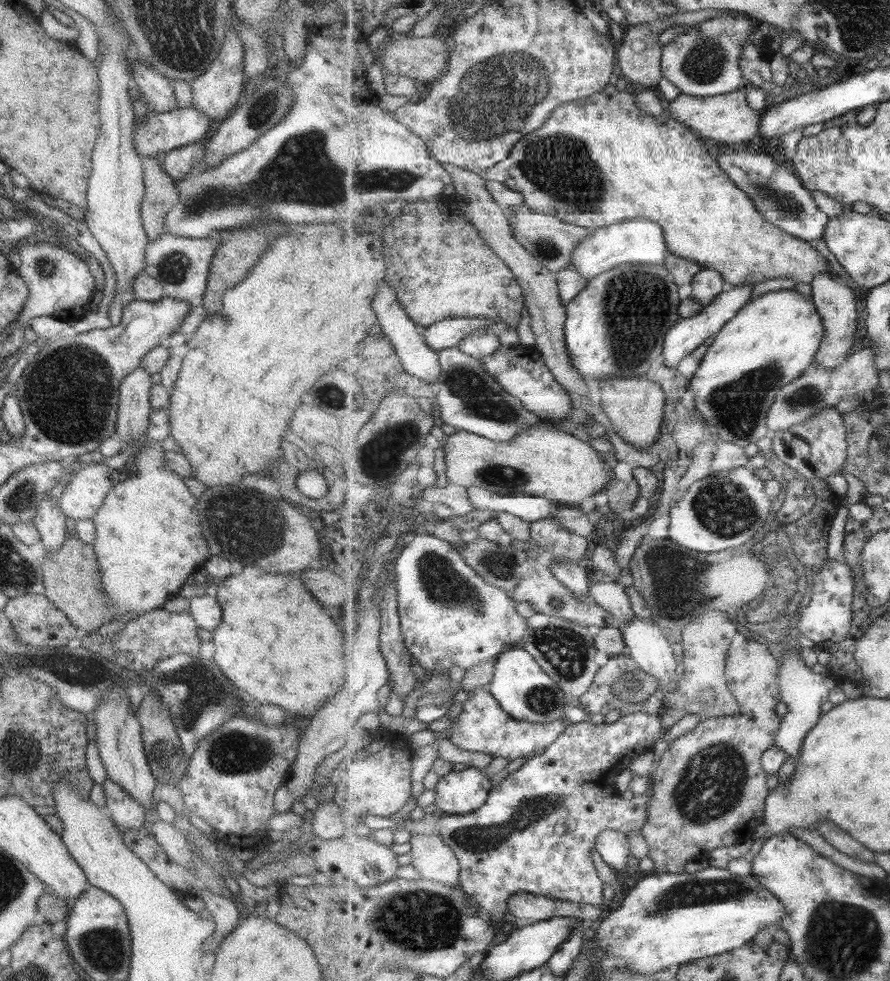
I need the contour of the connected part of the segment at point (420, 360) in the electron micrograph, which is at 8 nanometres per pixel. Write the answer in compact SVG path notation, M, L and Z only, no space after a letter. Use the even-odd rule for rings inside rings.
M387 279L381 282L381 288L379 288L379 292L375 294L373 309L377 311L377 318L379 319L377 330L383 332L390 340L390 343L393 344L405 371L410 376L418 377L427 383L432 382L436 387L442 370L439 352L435 351L426 343L423 329L419 327L411 317L409 317L409 313L405 312L405 309L402 308L398 299L397 290L393 290L393 286L389 284Z

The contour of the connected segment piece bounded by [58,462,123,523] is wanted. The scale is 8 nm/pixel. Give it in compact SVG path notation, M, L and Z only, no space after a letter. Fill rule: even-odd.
M102 462L90 463L72 474L58 500L59 509L72 523L90 519L95 515L105 495L121 480L122 472L104 466Z

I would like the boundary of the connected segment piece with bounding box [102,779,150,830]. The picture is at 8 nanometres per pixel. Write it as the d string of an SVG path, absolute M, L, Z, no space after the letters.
M107 779L102 782L105 806L111 813L112 823L120 828L138 830L150 817L144 806L131 799L117 783Z

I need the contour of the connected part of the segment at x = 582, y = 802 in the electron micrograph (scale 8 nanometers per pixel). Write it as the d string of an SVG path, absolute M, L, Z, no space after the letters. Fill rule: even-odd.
M635 712L635 714L622 715L617 722L611 724L605 722L595 724L588 719L580 723L568 724L565 732L551 746L545 748L541 755L529 758L519 769L510 773L501 781L497 787L493 787L487 803L482 808L470 814L463 815L439 813L439 822L437 824L439 836L444 841L444 844L450 847L460 860L459 887L470 896L471 900L475 900L479 904L479 912L481 912L481 916L485 920L499 921L503 919L503 916L507 914L507 910L509 911L509 898L521 892L546 896L557 900L569 900L569 902L577 902L579 904L591 904L595 906L607 904L605 894L603 894L605 884L603 884L603 880L599 878L599 874L595 870L591 850L593 850L593 847L596 847L597 838L605 830L617 830L630 837L630 834L633 832L641 832L644 825L647 824L649 816L647 812L650 811L652 795L645 793L638 797L634 796L631 800L625 800L616 786L615 777L621 771L627 769L636 756L641 756L641 754L645 754L647 751L653 752L655 744L664 740L665 732L668 728L663 728L664 725L661 726L663 718L660 720L659 715Z

